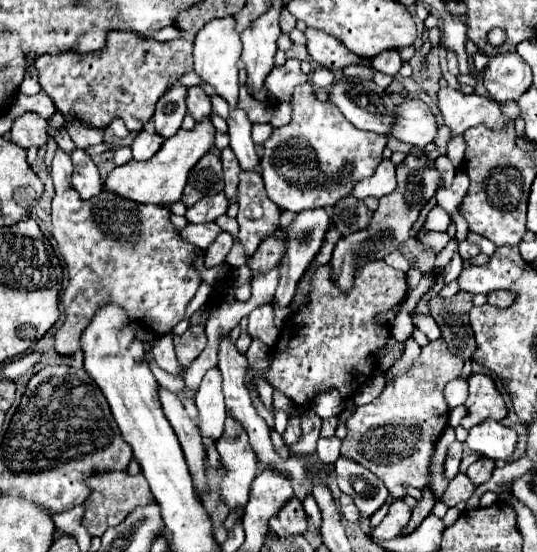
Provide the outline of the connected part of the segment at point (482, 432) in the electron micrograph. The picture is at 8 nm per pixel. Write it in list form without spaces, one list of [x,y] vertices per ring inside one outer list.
[[[486,419],[474,425],[468,431],[468,439],[466,439],[466,445],[474,453],[490,457],[494,461],[496,459],[508,461],[516,449],[516,443],[518,443],[518,433],[494,419]]]

